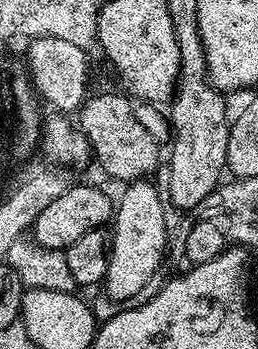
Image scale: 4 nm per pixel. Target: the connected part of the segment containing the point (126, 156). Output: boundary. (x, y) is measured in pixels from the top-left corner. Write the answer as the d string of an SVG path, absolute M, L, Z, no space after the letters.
M115 92L88 95L77 110L77 127L91 143L94 159L99 159L104 174L115 180L130 182L152 175L151 171L159 164L161 144L153 138L153 134L149 134L149 130L145 130L145 126L141 126L141 122L137 122L136 105L126 95L123 96Z

